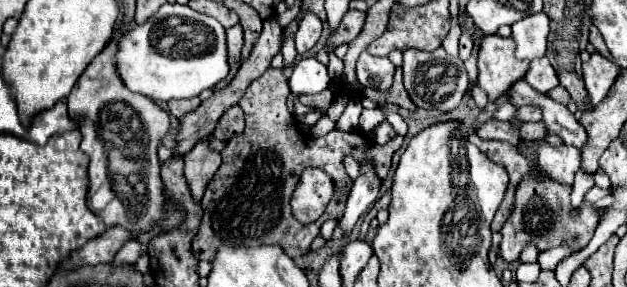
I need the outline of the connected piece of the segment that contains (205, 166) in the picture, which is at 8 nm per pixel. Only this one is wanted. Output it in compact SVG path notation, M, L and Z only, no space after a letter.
M199 141L195 149L183 155L183 161L185 161L183 173L185 173L187 185L191 187L189 191L195 197L195 201L201 201L209 181L213 179L213 175L221 165L221 155L209 151L207 141Z

